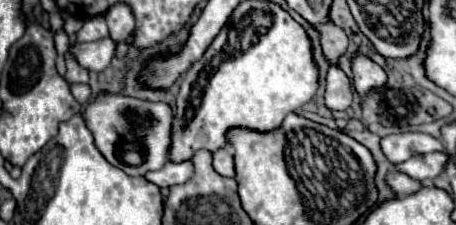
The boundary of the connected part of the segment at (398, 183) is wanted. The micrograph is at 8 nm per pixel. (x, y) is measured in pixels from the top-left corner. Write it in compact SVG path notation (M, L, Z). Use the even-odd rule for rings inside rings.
M394 169L386 175L386 181L388 181L388 185L390 185L400 197L402 197L402 195L412 195L412 193L416 193L416 191L420 191L420 189L424 187L422 181L412 179L412 177L408 177L406 173L394 171Z

